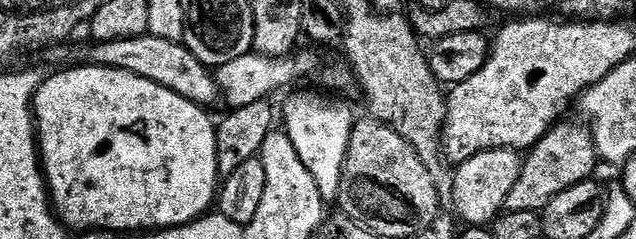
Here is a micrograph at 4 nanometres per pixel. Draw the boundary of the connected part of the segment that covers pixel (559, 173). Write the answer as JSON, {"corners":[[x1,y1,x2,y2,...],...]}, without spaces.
{"corners":[[557,124,538,140,532,149,524,155,519,172,519,180,515,180,515,188,505,201,505,210,511,212,540,212,563,192,563,188,571,188,571,184,579,184,583,176,589,176,599,166,597,149,593,146,593,131,588,125,563,126]]}

